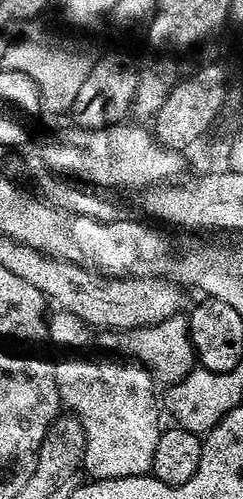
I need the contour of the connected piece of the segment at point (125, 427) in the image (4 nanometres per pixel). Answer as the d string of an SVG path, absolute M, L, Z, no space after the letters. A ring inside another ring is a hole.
M66 358L63 362L60 360L54 362L54 375L56 376L56 388L61 405L65 407L71 415L76 416L77 422L82 425L83 438L86 441L86 447L83 450L81 465L86 468L91 479L100 478L127 478L128 476L140 476L141 474L149 475L152 471L152 455L156 453L156 440L160 440L163 427L158 426L158 412L160 414L160 398L154 395L155 379L149 370L141 362L133 360L122 360L126 362L113 362L110 358Z

